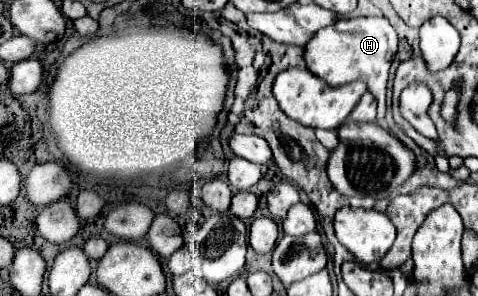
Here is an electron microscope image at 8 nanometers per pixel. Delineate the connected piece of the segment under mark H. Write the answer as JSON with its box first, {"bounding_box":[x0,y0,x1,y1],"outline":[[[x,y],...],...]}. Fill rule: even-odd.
{"bounding_box":[304,16,398,126],"outline":[[[384,16],[378,18],[340,18],[336,24],[318,30],[312,40],[304,48],[304,60],[312,74],[328,82],[330,86],[342,86],[354,80],[362,80],[368,84],[368,90],[376,96],[377,120],[382,126],[386,114],[386,84],[388,84],[388,72],[394,60],[394,54],[398,50],[398,34],[390,26],[390,22]],[[344,76],[370,76],[370,78],[344,78]]]}

